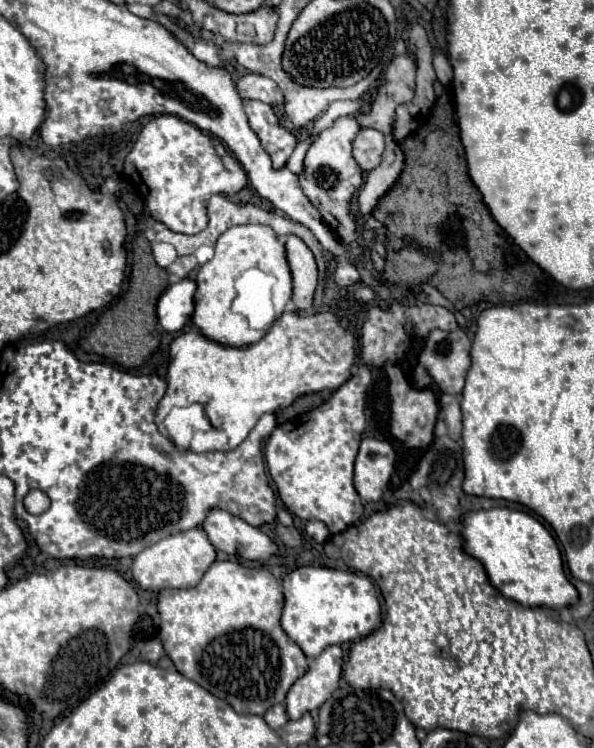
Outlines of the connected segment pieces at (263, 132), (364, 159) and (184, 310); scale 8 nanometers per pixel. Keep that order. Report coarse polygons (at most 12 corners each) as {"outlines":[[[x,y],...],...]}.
{"outlines":[[[246,99],[244,111],[276,169],[296,137],[280,127],[270,105]],[[360,129],[354,159],[372,171],[384,151],[384,133]],[[174,283],[158,301],[158,321],[174,333],[190,323],[196,283]]]}

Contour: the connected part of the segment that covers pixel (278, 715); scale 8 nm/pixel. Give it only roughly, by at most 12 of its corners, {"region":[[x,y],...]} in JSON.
{"region":[[274,705],[266,711],[266,721],[274,731],[288,721],[286,707]]}

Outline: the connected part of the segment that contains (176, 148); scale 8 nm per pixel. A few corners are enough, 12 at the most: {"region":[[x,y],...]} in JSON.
{"region":[[176,115],[144,125],[124,175],[150,217],[205,229],[212,195],[246,173]]}

